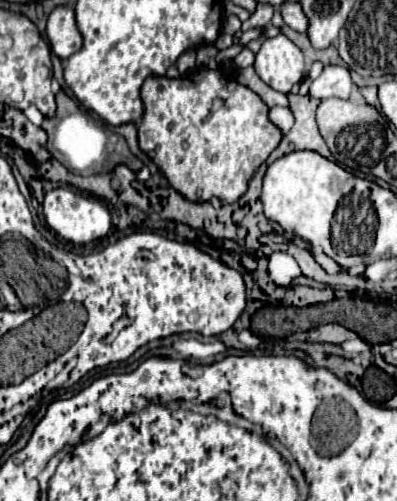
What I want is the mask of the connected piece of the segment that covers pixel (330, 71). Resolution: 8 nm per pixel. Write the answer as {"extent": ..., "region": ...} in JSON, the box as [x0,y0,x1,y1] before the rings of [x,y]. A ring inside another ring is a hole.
{"extent":[309,65,353,99],"region":[[[325,65],[321,75],[311,83],[309,95],[315,99],[327,99],[327,97],[349,99],[351,89],[353,89],[353,81],[345,67]]]}

